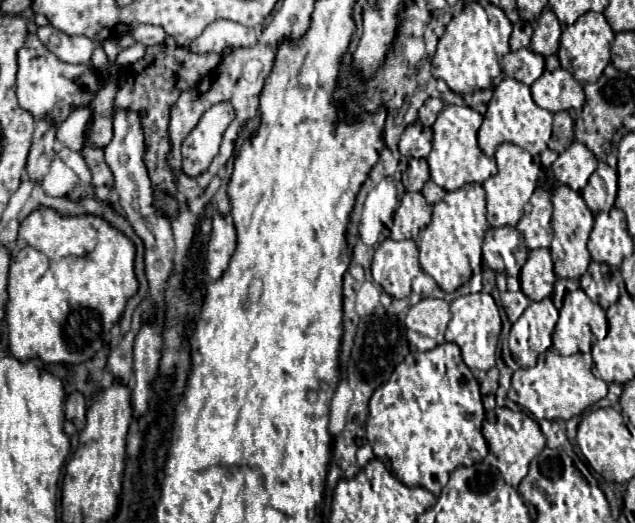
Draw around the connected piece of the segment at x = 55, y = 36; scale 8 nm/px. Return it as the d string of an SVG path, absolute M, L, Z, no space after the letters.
M52 25L40 27L38 29L38 39L46 45L48 51L52 51L60 61L66 63L80 63L80 65L88 65L92 59L92 53L96 49L96 41L88 39L88 37L70 37L62 31L58 31Z

